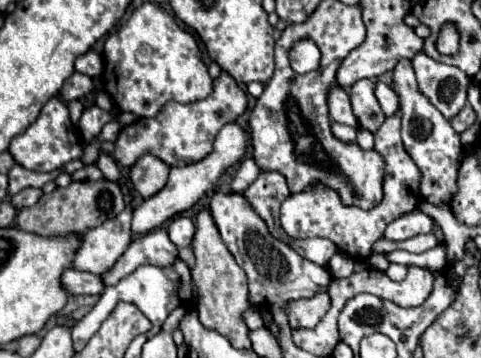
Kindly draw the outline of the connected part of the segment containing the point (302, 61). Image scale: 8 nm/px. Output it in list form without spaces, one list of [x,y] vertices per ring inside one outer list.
[[[304,38],[304,40],[294,42],[294,46],[289,53],[289,60],[292,69],[297,74],[306,74],[306,72],[312,72],[312,70],[318,68],[320,50],[318,50],[314,40]]]

